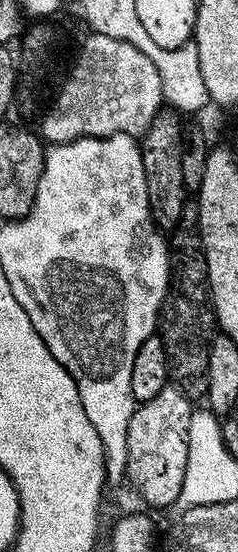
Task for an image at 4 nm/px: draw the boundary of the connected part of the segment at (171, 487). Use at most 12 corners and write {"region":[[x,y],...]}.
{"region":[[178,386],[140,403],[127,428],[128,485],[178,505],[195,406]]}

